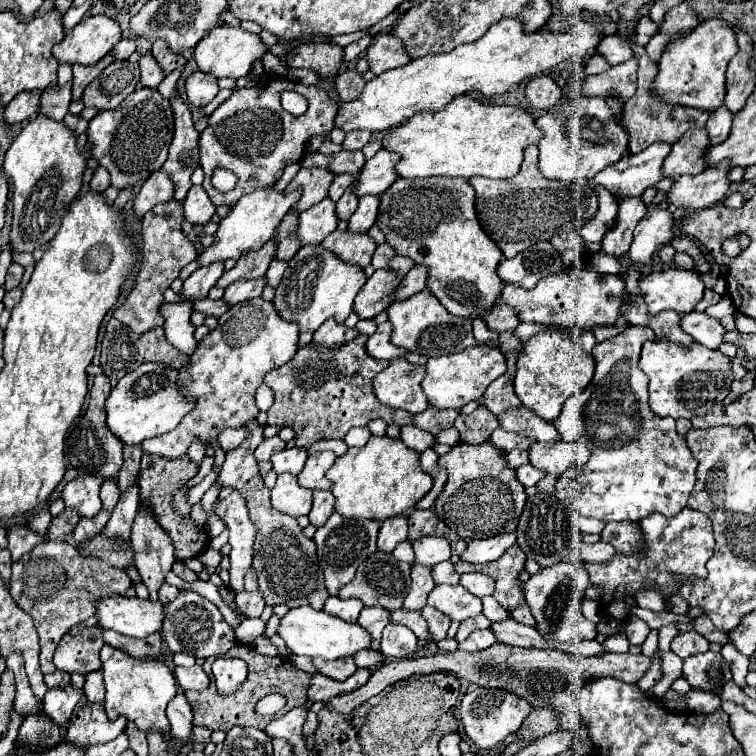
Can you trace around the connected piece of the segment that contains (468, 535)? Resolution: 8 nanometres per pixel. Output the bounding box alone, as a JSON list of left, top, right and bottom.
[435,441,525,543]

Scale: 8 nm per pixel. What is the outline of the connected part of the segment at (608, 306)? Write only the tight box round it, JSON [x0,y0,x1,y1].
[497,269,625,331]

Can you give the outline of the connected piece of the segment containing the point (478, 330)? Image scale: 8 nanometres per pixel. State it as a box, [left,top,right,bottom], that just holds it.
[473,319,499,347]

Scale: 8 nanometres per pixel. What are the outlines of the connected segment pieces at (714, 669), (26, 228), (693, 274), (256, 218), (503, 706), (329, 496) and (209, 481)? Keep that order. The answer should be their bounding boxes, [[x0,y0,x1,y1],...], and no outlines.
[[683,653,731,693],[3,115,87,253],[641,269,705,315],[197,187,301,265],[461,687,531,749],[309,491,335,527],[189,467,219,503]]

